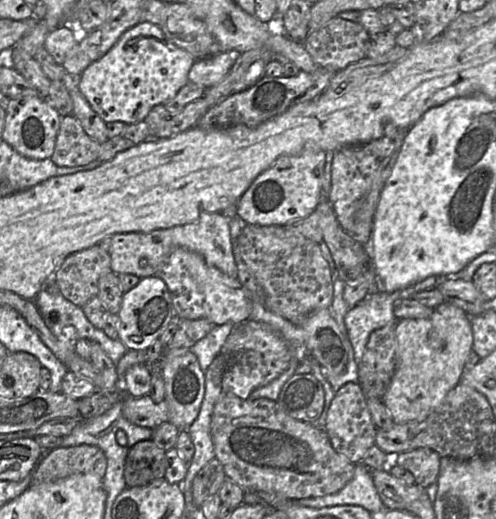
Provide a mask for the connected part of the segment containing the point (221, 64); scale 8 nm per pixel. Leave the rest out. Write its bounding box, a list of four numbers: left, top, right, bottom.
[188,52,238,88]

